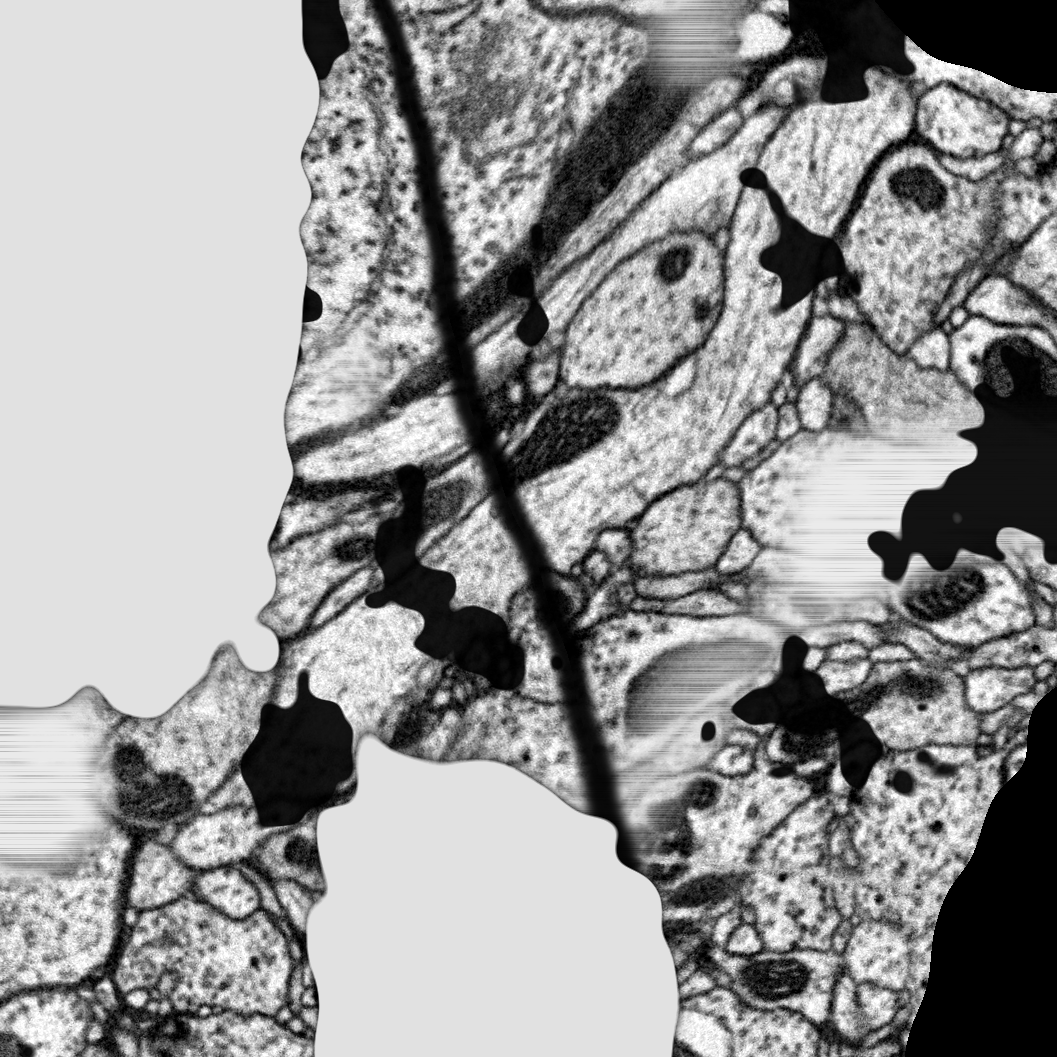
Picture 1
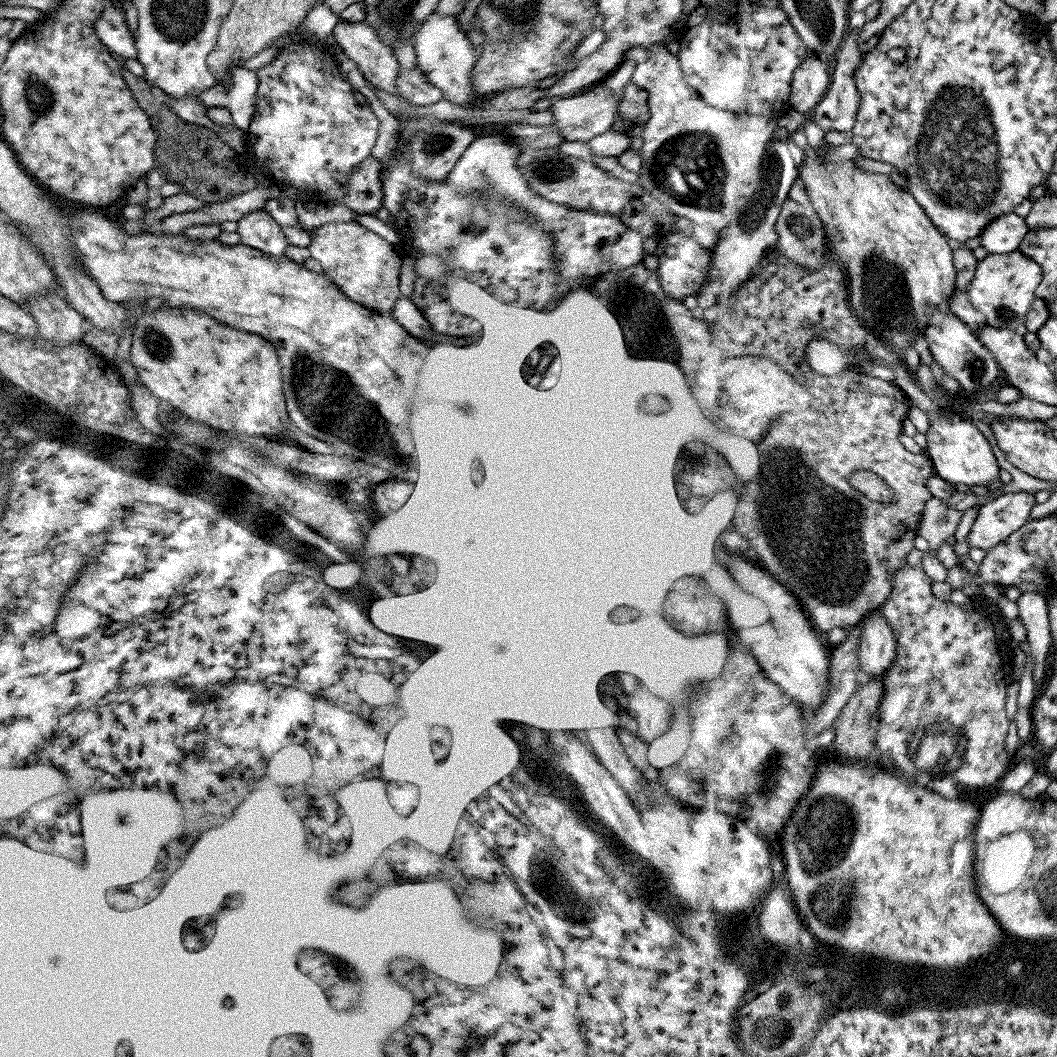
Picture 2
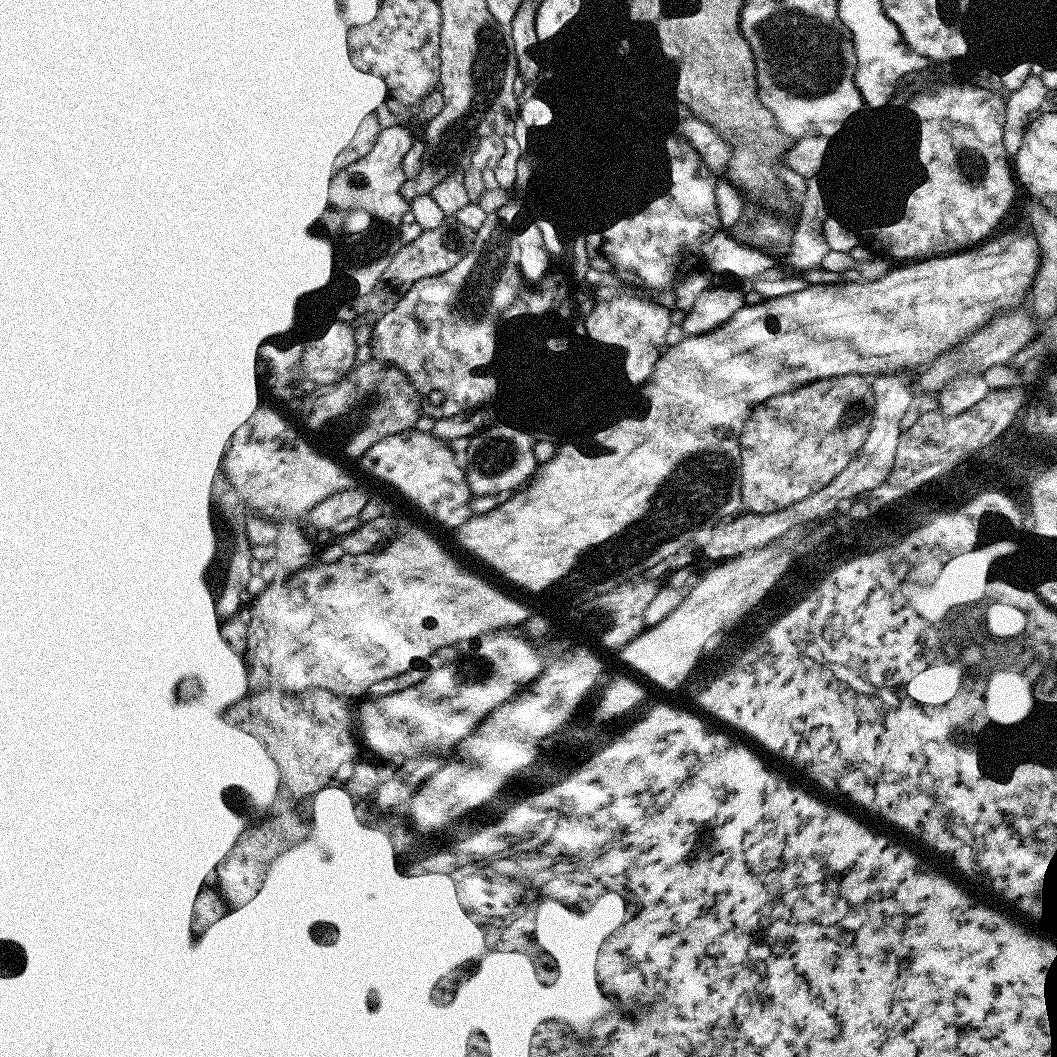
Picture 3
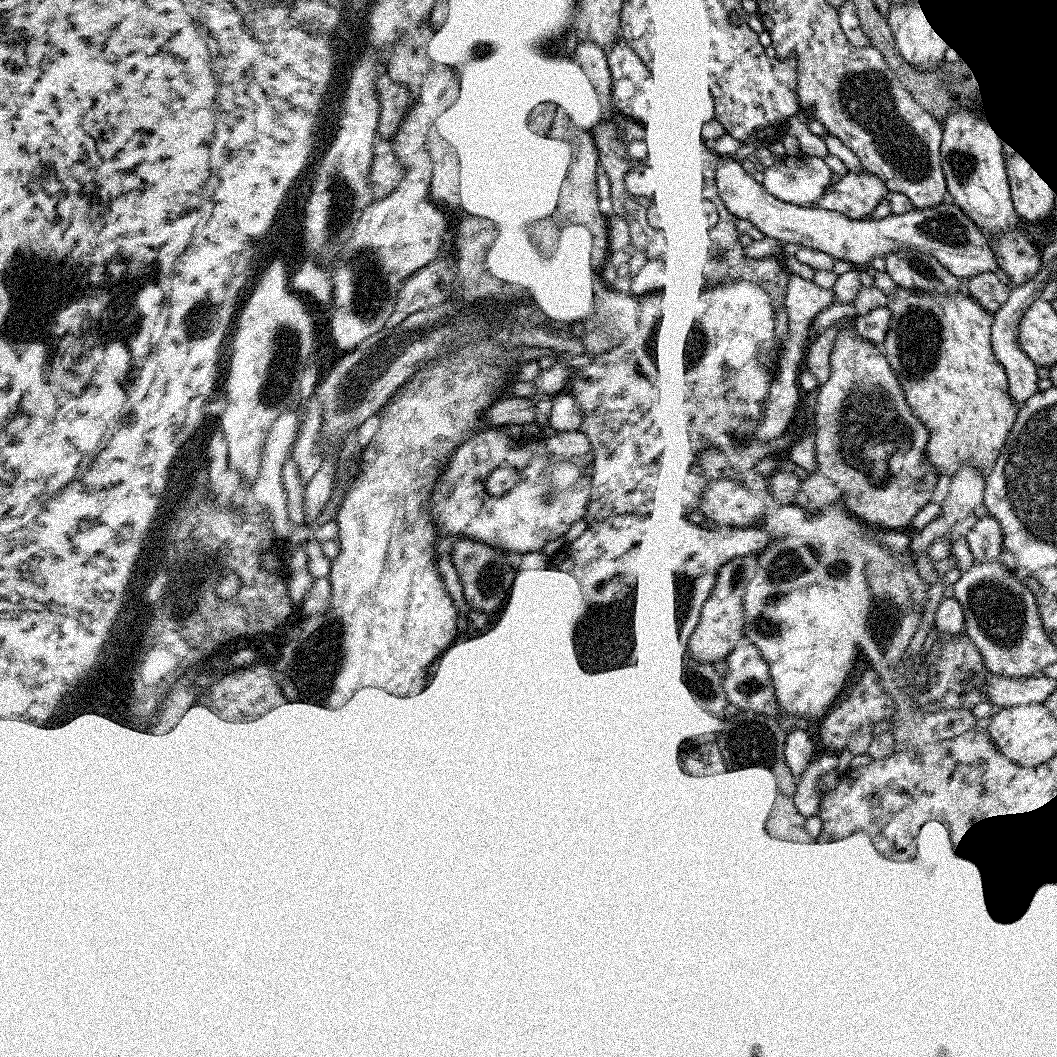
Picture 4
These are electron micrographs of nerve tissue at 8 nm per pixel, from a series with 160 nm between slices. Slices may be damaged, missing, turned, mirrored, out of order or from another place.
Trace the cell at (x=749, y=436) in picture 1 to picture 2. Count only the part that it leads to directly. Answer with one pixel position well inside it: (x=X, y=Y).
(x=258, y=231)

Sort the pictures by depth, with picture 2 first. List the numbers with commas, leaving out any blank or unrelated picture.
2, 3, 1, 4

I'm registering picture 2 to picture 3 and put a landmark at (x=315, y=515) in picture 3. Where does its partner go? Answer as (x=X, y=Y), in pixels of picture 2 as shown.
(x=682, y=474)

